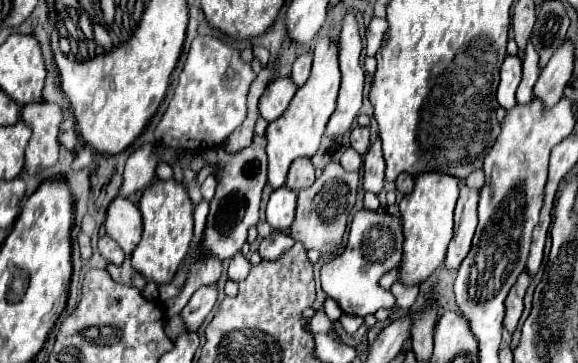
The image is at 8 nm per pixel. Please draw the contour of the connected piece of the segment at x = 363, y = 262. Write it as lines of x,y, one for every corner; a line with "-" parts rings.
362,209
354,215
354,221
350,225
350,235
346,249
322,265
320,277
322,277
322,289
328,297
332,297
340,309
348,315
366,317
376,313
378,309
394,307
394,295
378,285
378,279
400,265
402,259
402,223
400,219
384,213
384,211
368,211

